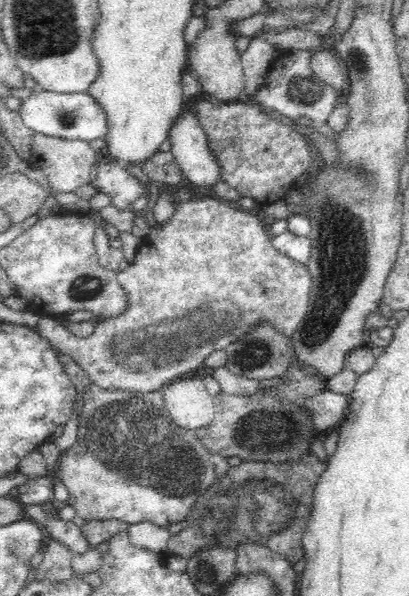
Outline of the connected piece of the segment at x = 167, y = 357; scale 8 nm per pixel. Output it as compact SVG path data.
M204 197L178 203L172 219L168 219L164 223L158 223L158 227L152 227L150 235L141 239L135 260L124 270L117 273L118 283L125 289L128 298L127 308L122 314L98 322L95 321L95 330L87 338L80 338L72 334L62 324L55 321L52 316L40 316L40 323L35 329L42 337L48 339L63 357L74 360L86 376L92 380L92 384L98 386L98 388L111 389L112 391L118 391L119 389L120 391L131 391L132 393L162 389L167 383L178 380L180 375L198 369L210 353L218 349L225 350L234 340L237 340L262 320L272 322L272 326L278 332L290 338L307 315L309 293L313 281L306 265L302 265L274 249L271 243L270 228L270 219L264 217L263 214L253 215L248 210L240 209L229 200Z

